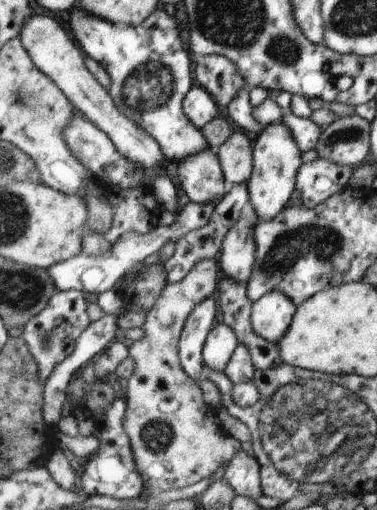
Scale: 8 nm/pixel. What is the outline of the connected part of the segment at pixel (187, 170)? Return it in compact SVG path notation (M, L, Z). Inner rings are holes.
M212 148L186 157L177 169L179 185L190 201L208 205L224 199L224 172L218 154Z

